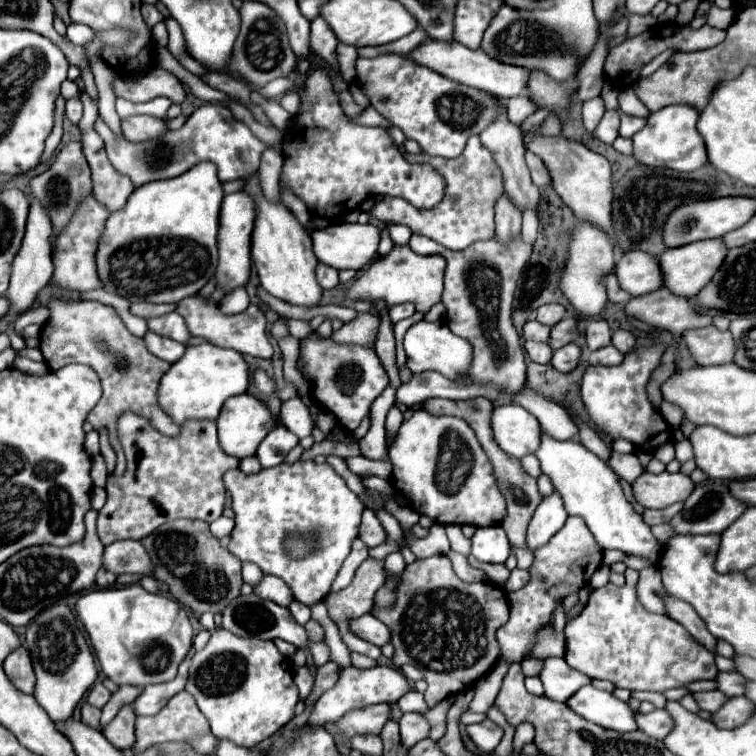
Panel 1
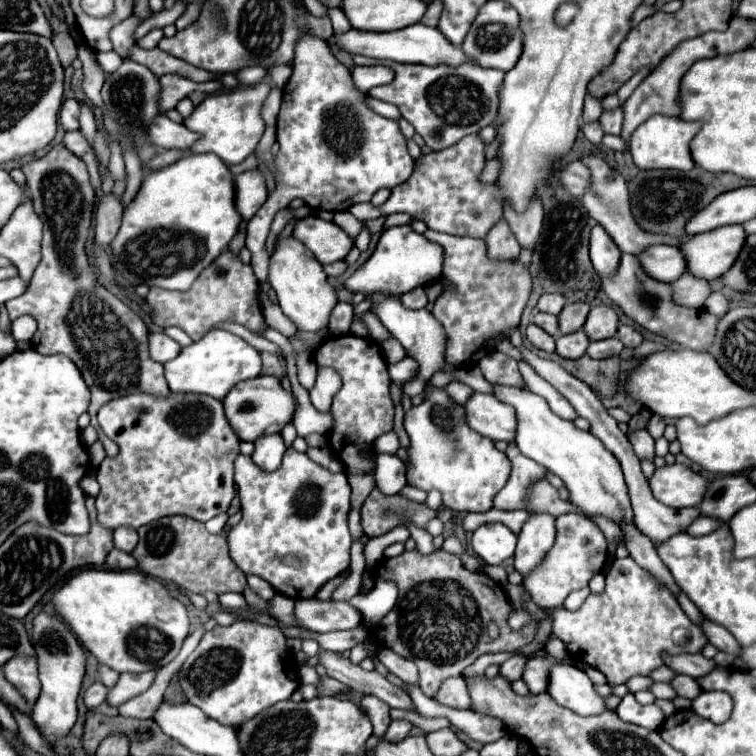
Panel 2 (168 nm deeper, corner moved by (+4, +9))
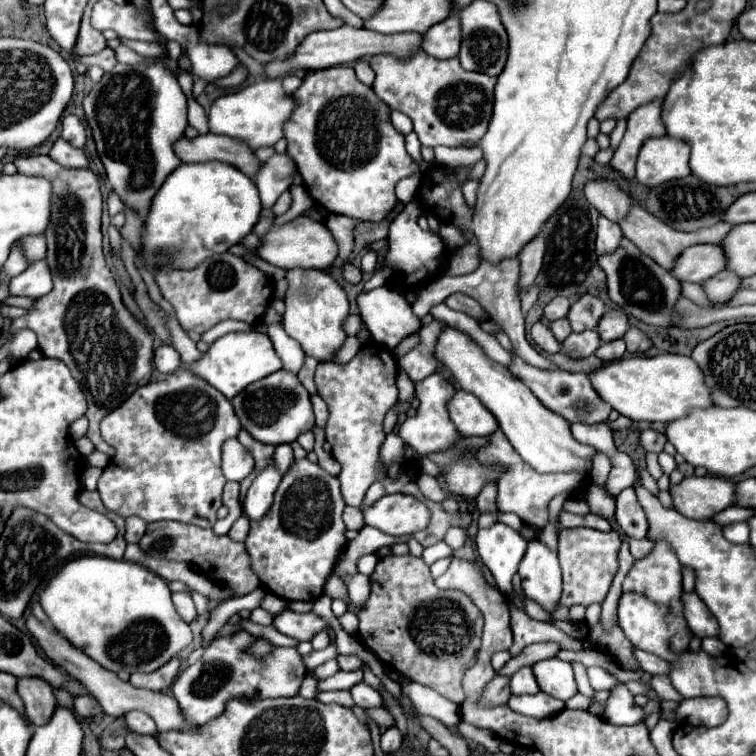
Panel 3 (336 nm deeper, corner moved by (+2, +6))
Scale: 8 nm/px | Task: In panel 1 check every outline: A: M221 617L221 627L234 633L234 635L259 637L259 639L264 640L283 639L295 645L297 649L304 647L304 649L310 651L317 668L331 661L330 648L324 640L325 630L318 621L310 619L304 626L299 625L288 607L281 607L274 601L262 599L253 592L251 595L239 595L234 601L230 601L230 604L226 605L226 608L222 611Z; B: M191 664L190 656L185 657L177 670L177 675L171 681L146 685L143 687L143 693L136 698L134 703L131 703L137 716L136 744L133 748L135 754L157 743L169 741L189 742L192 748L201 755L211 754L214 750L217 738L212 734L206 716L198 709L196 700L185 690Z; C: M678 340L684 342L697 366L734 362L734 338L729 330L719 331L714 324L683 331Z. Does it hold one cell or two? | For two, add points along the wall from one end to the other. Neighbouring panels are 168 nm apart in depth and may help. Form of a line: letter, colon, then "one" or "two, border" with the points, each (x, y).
A: two, border (304, 626), (311, 640), (323, 640)
B: two, border (184, 690), (182, 689), (177, 692), (155, 714), (137, 716)
C: one

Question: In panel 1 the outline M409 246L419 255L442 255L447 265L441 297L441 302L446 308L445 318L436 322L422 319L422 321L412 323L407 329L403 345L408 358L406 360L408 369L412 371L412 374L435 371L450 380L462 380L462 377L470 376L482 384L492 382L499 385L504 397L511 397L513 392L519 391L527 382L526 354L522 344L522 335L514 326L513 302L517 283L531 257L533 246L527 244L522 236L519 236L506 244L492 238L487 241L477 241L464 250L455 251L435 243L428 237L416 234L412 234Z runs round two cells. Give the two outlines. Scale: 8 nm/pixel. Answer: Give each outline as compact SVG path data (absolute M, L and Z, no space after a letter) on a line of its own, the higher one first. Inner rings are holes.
M412 234L409 246L419 255L442 255L447 263L441 297L446 308L444 320L450 332L470 342L473 358L469 376L482 384L497 384L504 397L511 397L527 382L526 354L522 335L514 326L513 302L517 283L531 257L533 246L519 236L506 244L492 238L455 251L416 234Z
M422 319L412 323L404 335L403 345L408 358L406 365L412 374L435 371L450 380L462 380L462 377L469 376L468 369L473 358L470 342L450 332L444 319L436 322Z

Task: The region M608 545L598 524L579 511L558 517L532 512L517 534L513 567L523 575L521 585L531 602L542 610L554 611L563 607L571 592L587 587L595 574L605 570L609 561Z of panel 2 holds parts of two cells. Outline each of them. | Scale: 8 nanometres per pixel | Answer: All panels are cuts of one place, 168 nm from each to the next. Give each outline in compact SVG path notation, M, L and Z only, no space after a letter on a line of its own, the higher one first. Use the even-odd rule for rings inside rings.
M568 512L556 517L555 542L541 565L528 574L523 575L521 585L528 593L535 606L545 611L562 608L566 597L575 590L587 587L590 579L605 570L605 563L609 561L608 543L591 517L577 512Z
M532 512L517 534L513 567L525 575L539 567L555 542L556 517L543 512Z

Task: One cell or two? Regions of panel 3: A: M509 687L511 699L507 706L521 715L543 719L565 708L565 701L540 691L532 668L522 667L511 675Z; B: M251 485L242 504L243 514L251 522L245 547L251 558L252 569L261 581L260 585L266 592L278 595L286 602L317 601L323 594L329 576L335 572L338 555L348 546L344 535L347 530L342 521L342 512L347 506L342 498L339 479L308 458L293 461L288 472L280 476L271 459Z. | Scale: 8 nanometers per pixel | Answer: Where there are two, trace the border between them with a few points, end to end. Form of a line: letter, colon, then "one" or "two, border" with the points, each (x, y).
A: two, border (539, 692), (525, 694), (511, 696)
B: two, border (283, 476), (274, 492), (272, 504), (265, 512), (265, 515), (251, 522)

